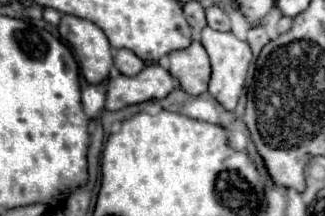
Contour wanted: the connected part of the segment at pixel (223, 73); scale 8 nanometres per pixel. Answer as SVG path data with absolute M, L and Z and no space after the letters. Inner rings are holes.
M205 27L199 33L199 41L205 47L205 51L211 59L211 67L213 67L211 81L209 81L209 95L213 99L217 99L227 111L233 111L237 107L239 95L243 91L245 77L247 77L247 69L249 69L249 63L251 63L251 47L245 41L237 39L233 33L215 31L211 27Z

